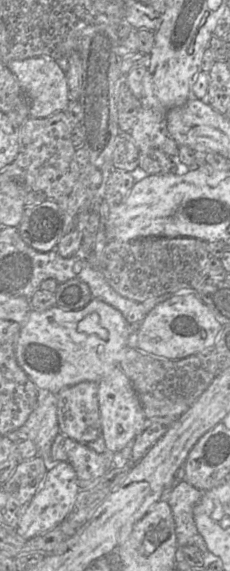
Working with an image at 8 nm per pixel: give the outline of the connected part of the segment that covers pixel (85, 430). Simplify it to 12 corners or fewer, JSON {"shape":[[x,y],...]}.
{"shape":[[98,383],[57,393],[61,433],[87,444],[102,434]]}

